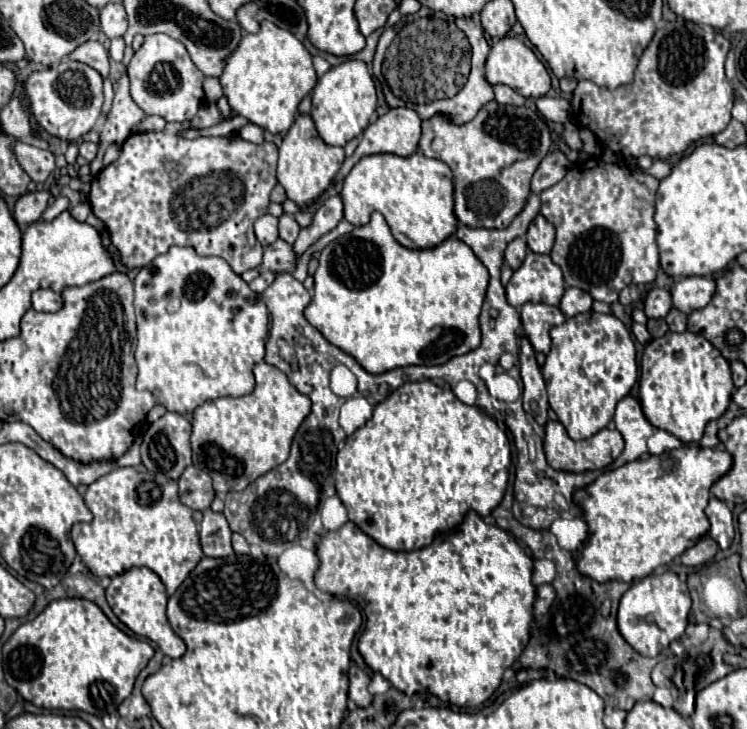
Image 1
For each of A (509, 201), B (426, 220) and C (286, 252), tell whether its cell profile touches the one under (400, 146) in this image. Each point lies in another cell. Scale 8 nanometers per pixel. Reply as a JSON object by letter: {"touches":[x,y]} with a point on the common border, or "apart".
{"A":{"touches":[420,134]},"B":{"touches":[376,153]},"C":"apart"}

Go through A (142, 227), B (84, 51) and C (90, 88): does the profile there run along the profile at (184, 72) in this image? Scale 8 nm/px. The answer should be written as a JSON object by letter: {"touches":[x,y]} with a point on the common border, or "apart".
{"A":{"touches":[175,121]},"B":"apart","C":"apart"}

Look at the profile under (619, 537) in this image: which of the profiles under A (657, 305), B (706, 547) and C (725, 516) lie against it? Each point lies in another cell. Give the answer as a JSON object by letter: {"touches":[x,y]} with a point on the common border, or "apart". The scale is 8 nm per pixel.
{"A":"apart","B":{"touches":[692,545]},"C":{"touches":[706,514]}}

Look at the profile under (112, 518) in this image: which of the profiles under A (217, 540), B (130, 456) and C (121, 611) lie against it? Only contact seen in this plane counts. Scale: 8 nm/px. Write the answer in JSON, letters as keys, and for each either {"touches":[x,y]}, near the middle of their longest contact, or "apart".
{"A":{"touches":[199,540]},"B":{"touches":[129,466]},"C":{"touches":[150,570]}}

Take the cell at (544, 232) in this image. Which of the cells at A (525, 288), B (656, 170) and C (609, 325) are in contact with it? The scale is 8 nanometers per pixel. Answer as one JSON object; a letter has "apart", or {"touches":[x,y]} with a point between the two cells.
{"A":{"touches":[538,252]},"B":"apart","C":"apart"}

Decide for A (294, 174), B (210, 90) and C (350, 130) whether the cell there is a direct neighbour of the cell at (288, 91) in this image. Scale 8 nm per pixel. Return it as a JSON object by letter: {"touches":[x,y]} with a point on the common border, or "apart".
{"A":{"touches":[291,124]},"B":{"touches":[221,86]},"C":{"touches":[314,85]}}

